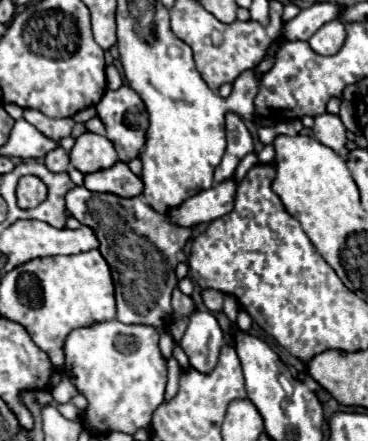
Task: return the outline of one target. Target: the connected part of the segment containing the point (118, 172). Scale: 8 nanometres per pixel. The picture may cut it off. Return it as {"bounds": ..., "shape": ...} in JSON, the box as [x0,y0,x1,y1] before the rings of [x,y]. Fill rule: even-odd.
{"bounds":[83,162,143,198],"shape":[[[117,162],[113,168],[85,174],[83,186],[91,192],[111,192],[121,198],[139,196],[143,192],[143,182],[137,178],[127,164]]]}

